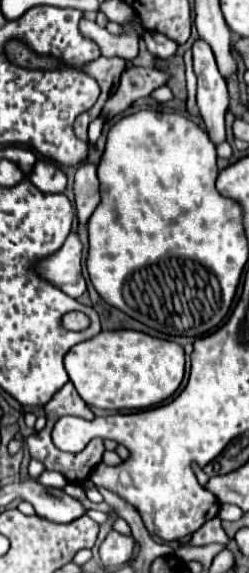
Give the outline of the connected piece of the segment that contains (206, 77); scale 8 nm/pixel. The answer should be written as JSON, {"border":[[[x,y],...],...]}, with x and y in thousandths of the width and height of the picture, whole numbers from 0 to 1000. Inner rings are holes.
{"border":[[[791,66],[775,73],[775,119],[791,129],[791,185],[831,216],[831,234],[855,251],[904,244],[904,192],[920,185],[912,147],[888,136],[847,80]]]}

